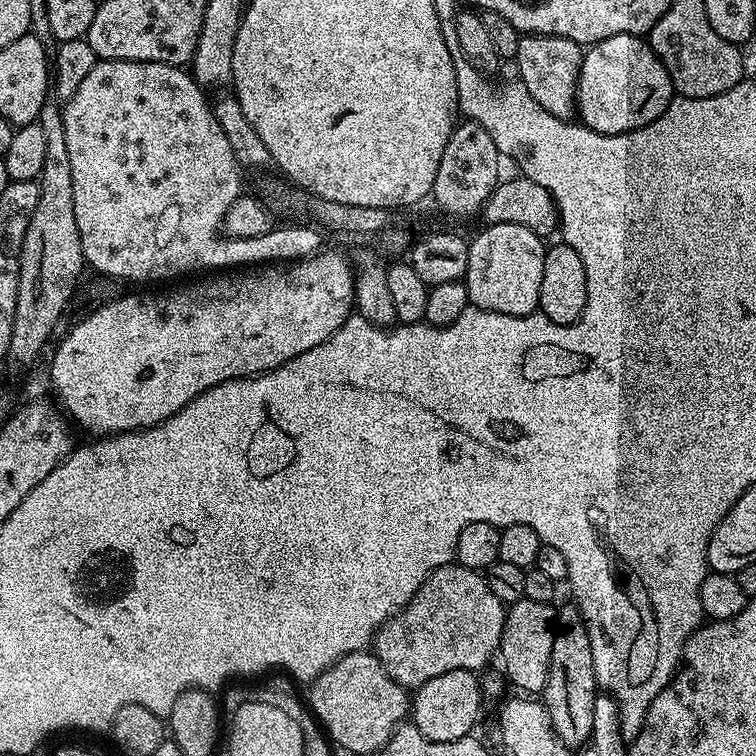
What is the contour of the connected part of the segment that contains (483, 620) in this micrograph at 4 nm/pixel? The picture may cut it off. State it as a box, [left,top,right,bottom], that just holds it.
[374,562,506,690]

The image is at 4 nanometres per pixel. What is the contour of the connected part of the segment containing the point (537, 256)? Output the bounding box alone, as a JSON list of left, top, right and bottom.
[466,224,546,316]

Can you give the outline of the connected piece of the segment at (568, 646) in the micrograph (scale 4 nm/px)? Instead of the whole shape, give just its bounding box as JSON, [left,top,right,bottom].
[542,602,598,750]

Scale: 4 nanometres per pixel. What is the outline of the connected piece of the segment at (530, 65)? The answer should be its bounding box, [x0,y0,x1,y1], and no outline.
[514,32,585,120]

